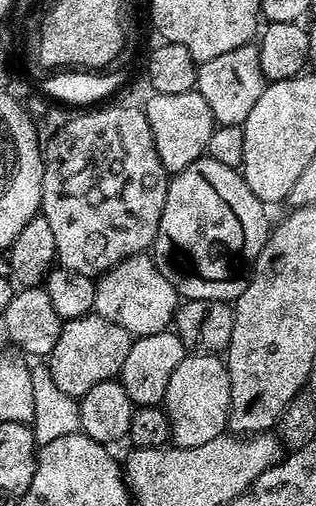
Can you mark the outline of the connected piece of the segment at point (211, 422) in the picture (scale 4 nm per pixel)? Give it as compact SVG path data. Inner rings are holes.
M187 354L168 382L164 407L170 419L170 439L177 447L201 446L223 435L230 423L230 379L225 359L218 354Z

